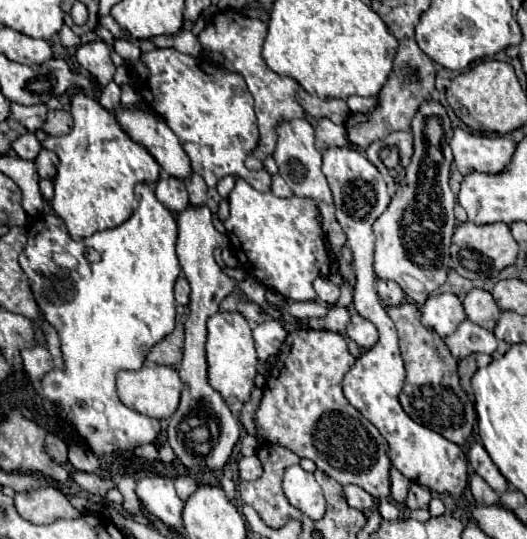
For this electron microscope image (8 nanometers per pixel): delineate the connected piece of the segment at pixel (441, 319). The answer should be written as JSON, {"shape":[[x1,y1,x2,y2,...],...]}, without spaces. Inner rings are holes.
{"shape":[[449,292,429,296,421,312,423,312,423,318,421,318,423,326,433,328,441,338,453,334,457,326,467,318,459,296]]}

